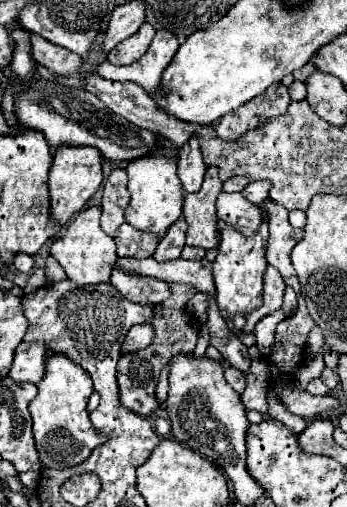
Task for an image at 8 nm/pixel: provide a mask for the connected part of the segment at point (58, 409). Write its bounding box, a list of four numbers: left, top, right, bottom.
[28,352,106,468]

